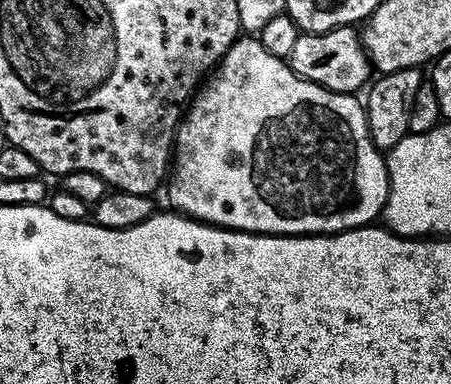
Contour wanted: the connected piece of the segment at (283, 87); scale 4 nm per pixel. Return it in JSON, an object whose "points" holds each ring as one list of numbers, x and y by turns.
{"points":[[257,37,236,39,234,45,224,53,214,74,198,88,179,121,173,148,173,170,169,175,171,203,175,206,172,208,213,227,228,227,231,231,248,231,258,235,335,235,339,231,351,231,354,227,374,224,382,216,383,207,387,204,387,160,384,152,371,140,364,104,355,99,358,98,354,94,330,91,313,81,303,79,291,68,287,59,269,53]]}

